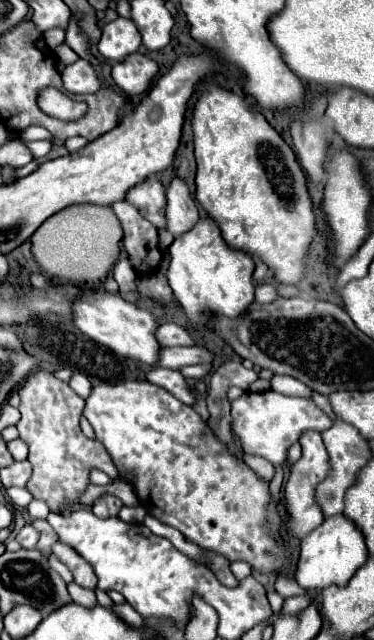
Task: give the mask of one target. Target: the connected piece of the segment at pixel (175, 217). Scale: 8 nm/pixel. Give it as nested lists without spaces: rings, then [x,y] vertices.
[[[173,179],[167,187],[167,229],[173,237],[187,233],[199,221],[199,211],[189,197],[187,183]]]

